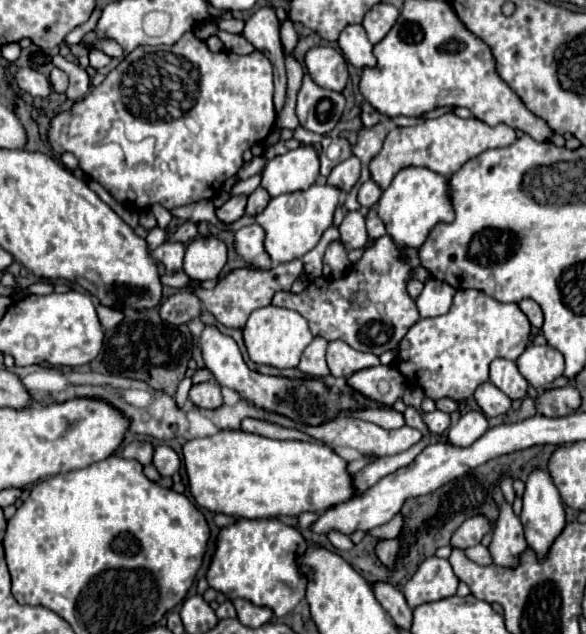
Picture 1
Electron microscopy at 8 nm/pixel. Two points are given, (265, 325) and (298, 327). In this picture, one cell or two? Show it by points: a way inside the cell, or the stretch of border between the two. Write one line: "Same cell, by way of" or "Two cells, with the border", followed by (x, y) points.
Same cell, by way of (278, 346)

